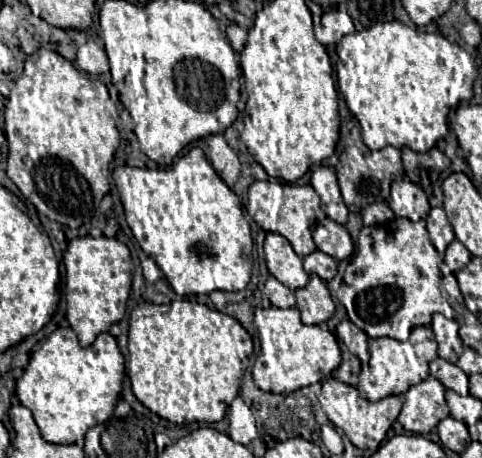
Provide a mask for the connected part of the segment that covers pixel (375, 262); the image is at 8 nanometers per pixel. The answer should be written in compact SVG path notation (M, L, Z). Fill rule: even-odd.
M395 218L387 224L363 228L359 232L357 252L337 290L337 300L345 306L349 320L369 338L389 336L405 342L415 326L431 324L435 312L455 318L453 308L443 300L439 290L441 262L443 258L429 240L425 220L409 222L407 218Z

